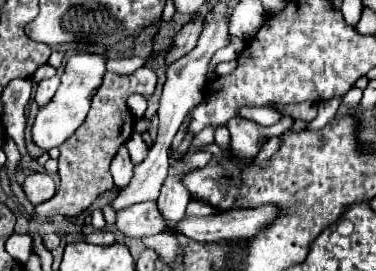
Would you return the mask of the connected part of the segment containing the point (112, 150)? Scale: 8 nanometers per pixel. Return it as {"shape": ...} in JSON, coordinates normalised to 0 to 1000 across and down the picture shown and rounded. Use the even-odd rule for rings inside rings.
{"shape":[[[378,244],[367,251],[356,273],[346,280],[314,280],[298,266],[282,266],[274,284],[271,310],[245,362],[245,391],[239,413],[223,443],[223,458],[160,539],[160,694],[154,708],[117,753],[96,760],[96,804],[133,804],[149,790],[165,797],[213,797],[261,716],[287,708],[303,694],[303,664],[293,642],[293,598],[314,554],[314,539],[324,539],[346,494],[351,494],[351,465],[356,465],[356,428],[346,413],[346,399],[335,391],[335,362],[340,347],[370,343],[396,362],[410,339],[415,317],[415,273]]]}

